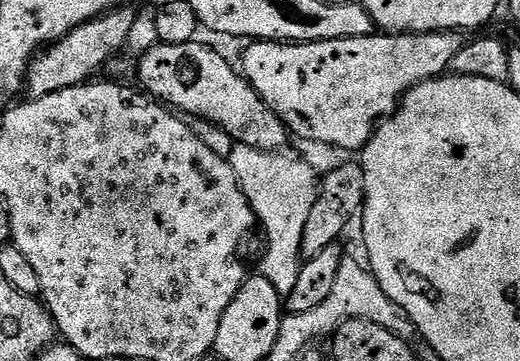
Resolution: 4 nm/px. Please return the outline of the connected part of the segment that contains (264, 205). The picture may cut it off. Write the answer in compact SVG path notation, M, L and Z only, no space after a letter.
M237 143L231 147L232 153L226 156L228 165L234 170L248 205L256 215L259 227L264 227L264 236L268 239L264 261L258 268L259 275L264 276L266 282L270 282L270 286L274 286L274 290L278 290L281 297L285 298L298 282L302 265L302 230L306 230L306 218L310 218L310 210L314 210L318 176L316 180L315 170L306 161L287 156L287 151L263 152Z

